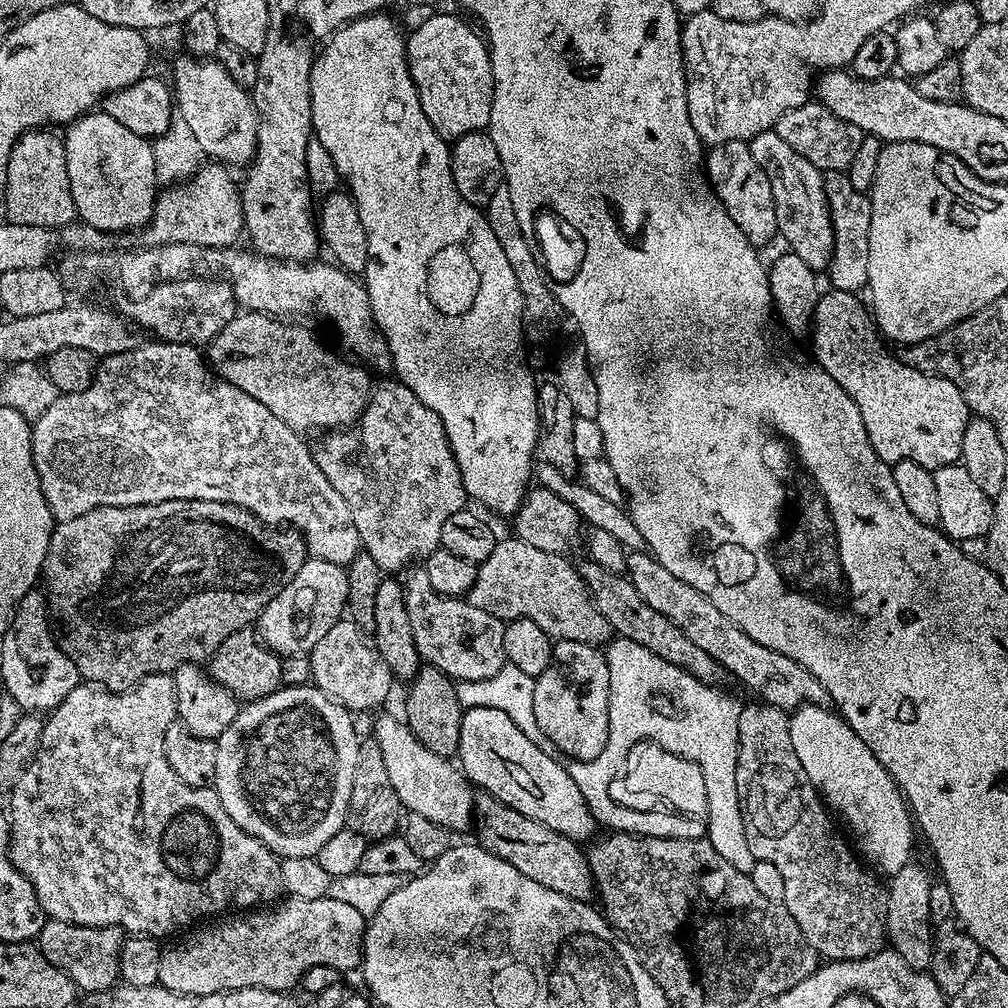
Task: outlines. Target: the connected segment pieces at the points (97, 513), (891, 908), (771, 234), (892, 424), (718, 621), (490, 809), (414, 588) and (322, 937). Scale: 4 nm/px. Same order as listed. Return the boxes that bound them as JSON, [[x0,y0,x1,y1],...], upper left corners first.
[[42,500,305,692],[886,862,934,970],[706,140,777,250],[810,288,970,470],[627,551,830,710],[476,798,598,902],[403,567,506,681],[158,898,366,996]]

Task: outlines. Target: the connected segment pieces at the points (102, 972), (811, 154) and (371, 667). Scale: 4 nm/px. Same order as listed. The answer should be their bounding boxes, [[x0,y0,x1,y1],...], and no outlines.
[[38,918,125,993],[774,102,866,172],[310,618,394,714]]

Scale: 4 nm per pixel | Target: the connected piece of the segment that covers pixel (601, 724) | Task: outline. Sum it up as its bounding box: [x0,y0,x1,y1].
[534,641,610,762]

